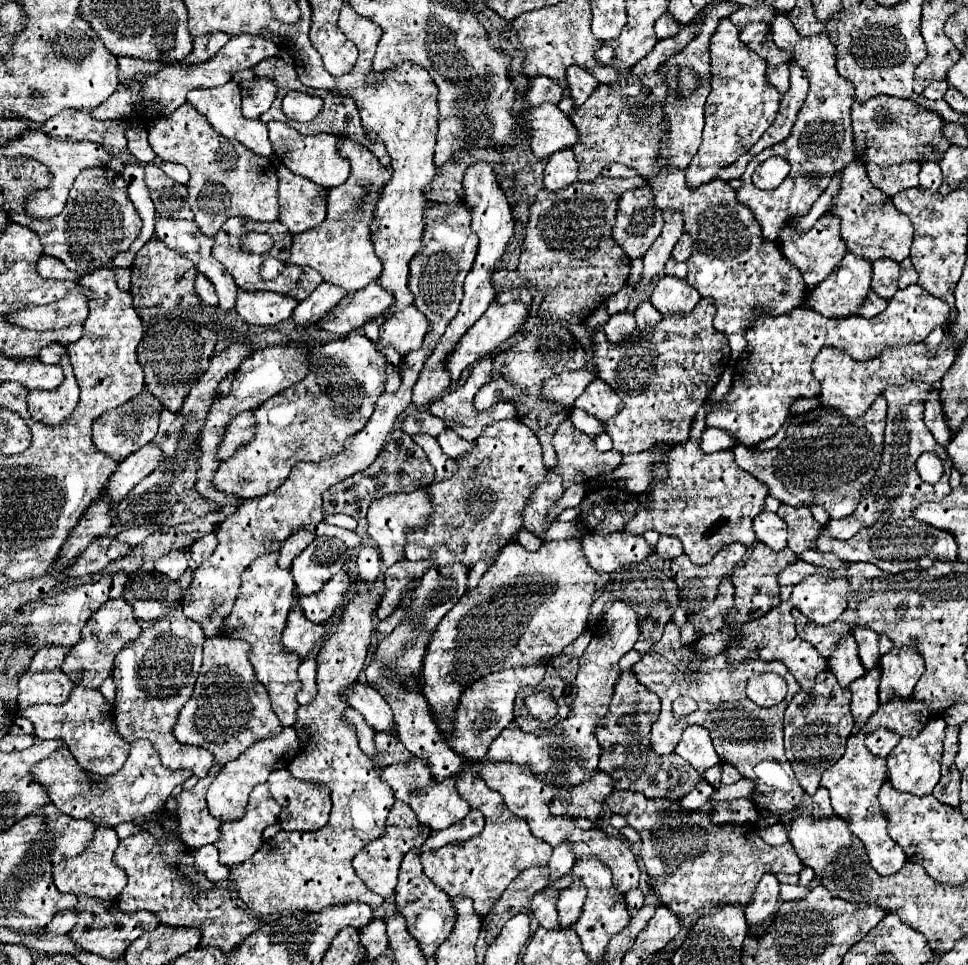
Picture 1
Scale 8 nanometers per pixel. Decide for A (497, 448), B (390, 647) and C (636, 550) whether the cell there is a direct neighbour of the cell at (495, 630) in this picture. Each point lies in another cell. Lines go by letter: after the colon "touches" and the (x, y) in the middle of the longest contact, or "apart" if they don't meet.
A: touches (504, 546)
B: touches (422, 668)
C: touches (588, 562)

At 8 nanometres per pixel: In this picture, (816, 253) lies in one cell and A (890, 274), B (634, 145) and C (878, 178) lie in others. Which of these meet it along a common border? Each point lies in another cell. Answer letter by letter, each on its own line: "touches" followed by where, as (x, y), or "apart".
A: apart
B: touches (792, 263)
C: apart

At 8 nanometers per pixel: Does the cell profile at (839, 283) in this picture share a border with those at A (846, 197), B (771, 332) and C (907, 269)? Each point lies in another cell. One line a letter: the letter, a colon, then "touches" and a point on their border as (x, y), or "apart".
A: touches (859, 257)
B: touches (828, 317)
C: apart

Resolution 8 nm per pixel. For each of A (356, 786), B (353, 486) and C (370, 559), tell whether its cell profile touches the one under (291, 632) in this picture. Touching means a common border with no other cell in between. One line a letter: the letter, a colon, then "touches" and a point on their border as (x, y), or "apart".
A: touches (322, 640)
B: apart
C: apart

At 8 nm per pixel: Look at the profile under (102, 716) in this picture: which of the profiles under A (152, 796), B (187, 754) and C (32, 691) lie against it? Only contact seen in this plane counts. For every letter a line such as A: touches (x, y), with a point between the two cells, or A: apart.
A: touches (93, 771)
B: touches (117, 727)
C: touches (50, 703)

